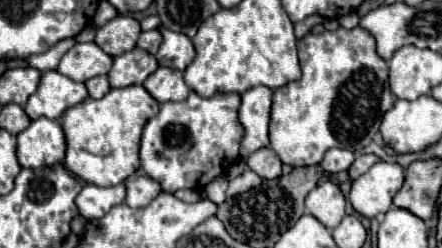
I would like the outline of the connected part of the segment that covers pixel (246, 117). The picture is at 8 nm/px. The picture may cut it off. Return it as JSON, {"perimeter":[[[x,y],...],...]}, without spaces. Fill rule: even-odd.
{"perimeter":[[[266,86],[250,88],[242,94],[242,104],[238,112],[238,120],[244,126],[244,136],[240,142],[240,158],[246,160],[248,154],[268,148],[268,124],[270,124],[270,106],[272,106],[272,90]]]}

